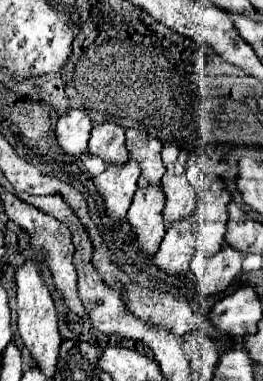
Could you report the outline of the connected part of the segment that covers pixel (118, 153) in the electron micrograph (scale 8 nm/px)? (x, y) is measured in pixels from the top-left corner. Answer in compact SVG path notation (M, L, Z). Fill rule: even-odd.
M99 124L93 126L89 138L89 152L103 158L105 164L125 164L129 160L125 148L125 130L117 124Z

